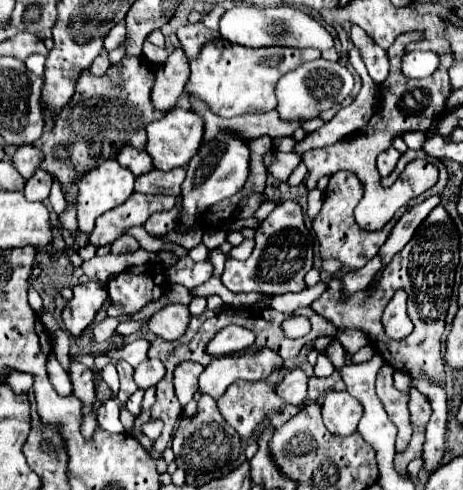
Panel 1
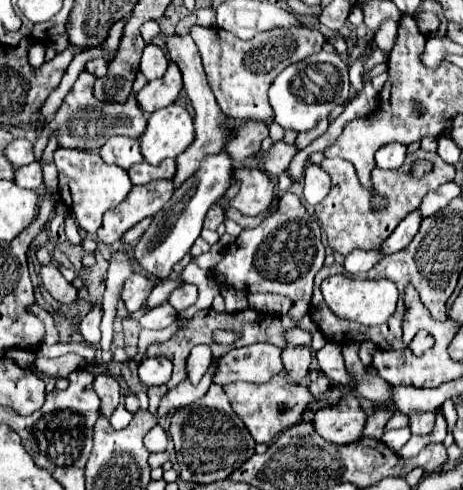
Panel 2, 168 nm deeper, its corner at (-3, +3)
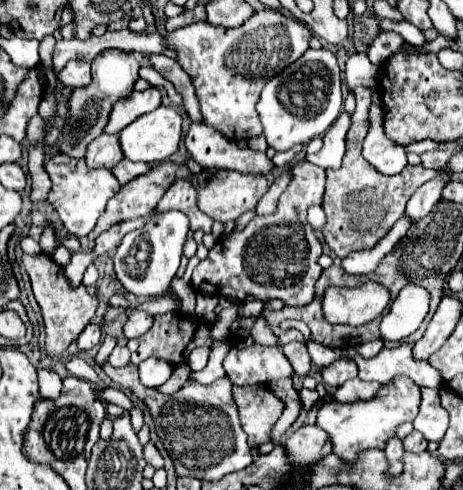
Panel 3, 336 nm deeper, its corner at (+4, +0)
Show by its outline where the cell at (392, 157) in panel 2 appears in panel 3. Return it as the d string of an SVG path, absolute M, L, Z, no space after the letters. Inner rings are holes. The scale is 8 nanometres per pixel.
M371 106L369 112L369 132L363 142L365 160L381 174L395 176L407 166L405 148L389 140L383 132L383 108Z

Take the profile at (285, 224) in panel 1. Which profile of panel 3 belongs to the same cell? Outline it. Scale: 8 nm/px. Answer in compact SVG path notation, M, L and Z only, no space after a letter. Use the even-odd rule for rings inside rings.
M307 160L293 164L293 182L281 194L277 210L269 216L255 216L241 232L221 236L207 258L195 268L191 286L199 294L213 294L247 300L281 298L287 306L303 306L313 300L315 282L323 268L317 264L321 242L307 224L307 208L319 206L325 192L325 170Z

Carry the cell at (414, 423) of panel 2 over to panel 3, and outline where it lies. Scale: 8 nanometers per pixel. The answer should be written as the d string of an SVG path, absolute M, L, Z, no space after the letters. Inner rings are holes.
M413 430L413 432L411 432L403 442L405 442L405 450L407 450L407 452L421 454L421 452L427 450L427 440L425 440L423 434L417 432L417 430Z

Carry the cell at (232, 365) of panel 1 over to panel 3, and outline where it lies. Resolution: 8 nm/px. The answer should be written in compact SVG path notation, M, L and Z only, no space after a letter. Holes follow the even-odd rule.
M251 344L247 348L231 348L223 366L235 386L265 384L295 374L279 346Z

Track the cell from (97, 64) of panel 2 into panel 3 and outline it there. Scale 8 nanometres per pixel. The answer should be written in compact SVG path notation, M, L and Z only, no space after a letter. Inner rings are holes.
M69 62L61 72L59 72L59 82L63 86L73 86L73 88L79 88L79 86L87 86L91 82L91 64L89 62Z

